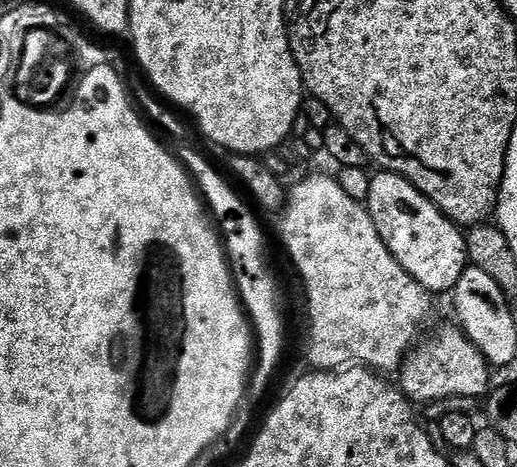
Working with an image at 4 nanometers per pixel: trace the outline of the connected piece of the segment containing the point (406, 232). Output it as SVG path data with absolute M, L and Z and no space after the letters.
M396 171L377 173L369 181L367 208L379 231L379 239L393 258L429 293L448 294L459 283L467 266L465 233L442 213L441 208L427 200L420 191Z

